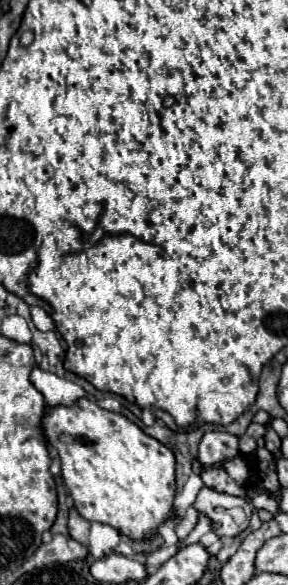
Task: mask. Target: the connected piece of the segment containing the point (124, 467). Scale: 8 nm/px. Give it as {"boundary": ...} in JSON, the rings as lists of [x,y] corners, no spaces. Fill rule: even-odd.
{"boundary":[[[79,398],[73,406],[51,406],[43,414],[41,430],[45,440],[57,450],[61,460],[61,476],[75,508],[89,522],[105,522],[115,526],[121,534],[139,540],[143,532],[155,534],[157,526],[173,514],[175,498],[175,456],[155,438],[147,436],[139,426],[123,414],[115,414],[97,406],[89,398]]]}

